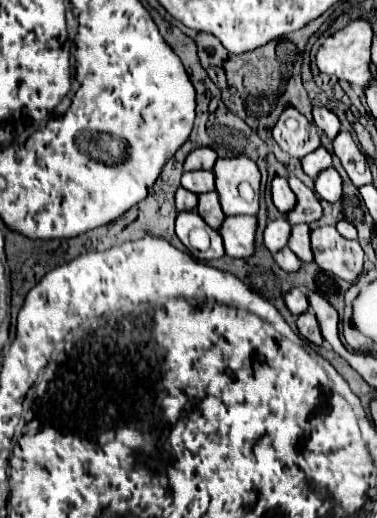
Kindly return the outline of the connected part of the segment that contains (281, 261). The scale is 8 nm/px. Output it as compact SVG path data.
M283 248L275 254L275 262L285 270L285 272L297 272L301 268L301 260L289 250L289 248Z

